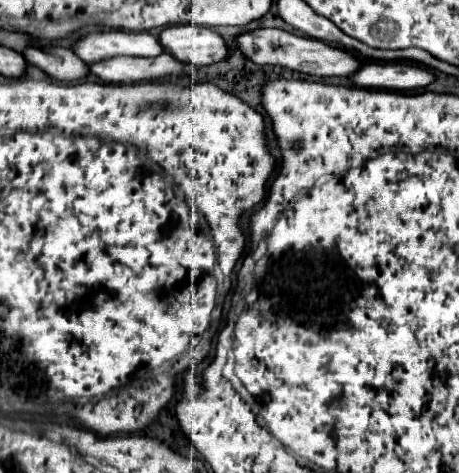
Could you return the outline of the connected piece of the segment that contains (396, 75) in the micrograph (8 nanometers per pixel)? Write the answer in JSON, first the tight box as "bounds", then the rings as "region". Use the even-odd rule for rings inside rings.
{"bounds":[350,63,432,91],"region":[[[364,63],[364,67],[350,77],[350,81],[358,87],[368,89],[392,89],[406,91],[418,89],[432,83],[432,73],[418,65],[410,63]]]}

